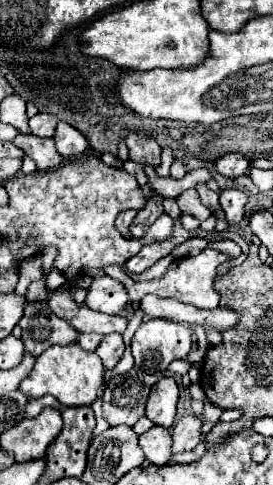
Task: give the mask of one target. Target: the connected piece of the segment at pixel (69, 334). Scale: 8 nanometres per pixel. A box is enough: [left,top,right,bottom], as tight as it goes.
[19,301,77,355]

